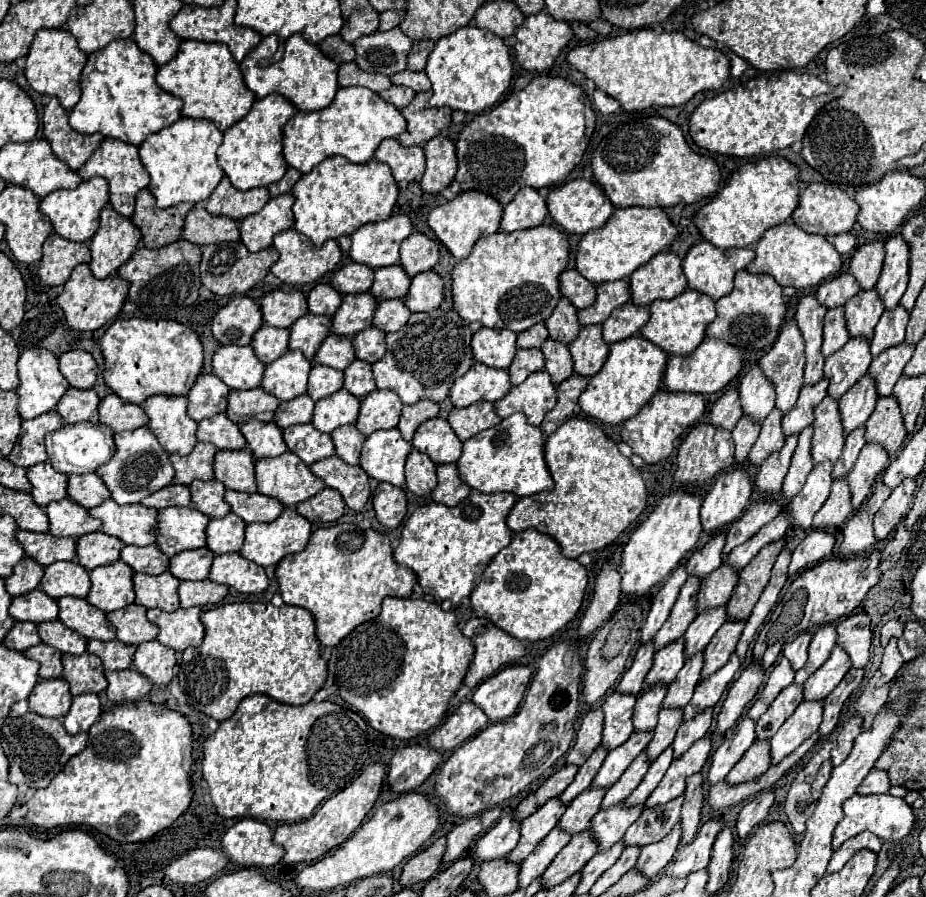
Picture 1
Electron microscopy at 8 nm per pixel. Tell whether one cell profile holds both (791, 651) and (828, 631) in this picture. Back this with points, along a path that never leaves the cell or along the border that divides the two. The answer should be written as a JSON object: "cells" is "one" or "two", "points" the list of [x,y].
{"cells":"two","points":[[795,672],[798,671],[798,669],[804,668],[804,665],[808,660],[808,647],[810,646],[813,637],[812,631]]}

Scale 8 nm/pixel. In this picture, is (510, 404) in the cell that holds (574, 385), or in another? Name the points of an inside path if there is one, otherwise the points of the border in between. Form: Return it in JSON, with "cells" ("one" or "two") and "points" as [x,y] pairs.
{"cells":"two","points":[[545,419],[545,416],[547,416],[548,411],[551,411],[554,408],[554,405],[556,405],[555,386]]}

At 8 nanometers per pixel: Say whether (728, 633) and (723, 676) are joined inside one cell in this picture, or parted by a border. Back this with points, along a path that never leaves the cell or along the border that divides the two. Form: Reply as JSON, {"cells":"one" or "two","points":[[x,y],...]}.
{"cells":"two","points":[[701,678],[706,678],[708,675],[718,671],[735,652]]}

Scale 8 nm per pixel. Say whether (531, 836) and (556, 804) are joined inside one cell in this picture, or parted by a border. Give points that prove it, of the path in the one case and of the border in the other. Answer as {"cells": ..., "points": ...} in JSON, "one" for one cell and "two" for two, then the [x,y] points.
{"cells":"one","points":[[537,818]]}

